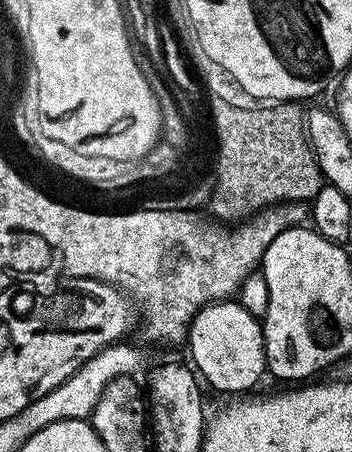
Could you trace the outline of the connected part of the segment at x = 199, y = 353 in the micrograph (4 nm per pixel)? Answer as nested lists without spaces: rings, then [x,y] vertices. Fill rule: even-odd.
[[[240,301],[215,302],[199,311],[189,326],[188,346],[196,373],[217,390],[237,394],[240,390],[251,389],[261,377],[266,377],[265,332],[262,323]]]

